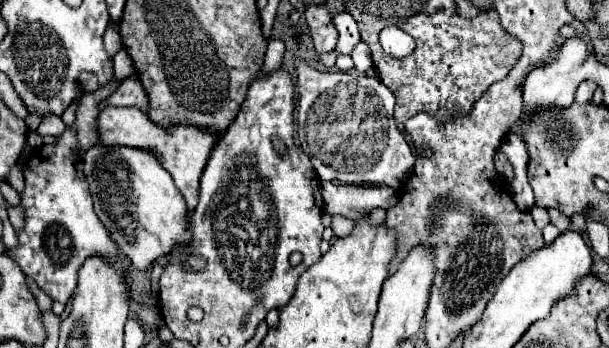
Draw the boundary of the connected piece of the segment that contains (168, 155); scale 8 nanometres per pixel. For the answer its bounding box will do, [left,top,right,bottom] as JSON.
[98,107,216,211]

